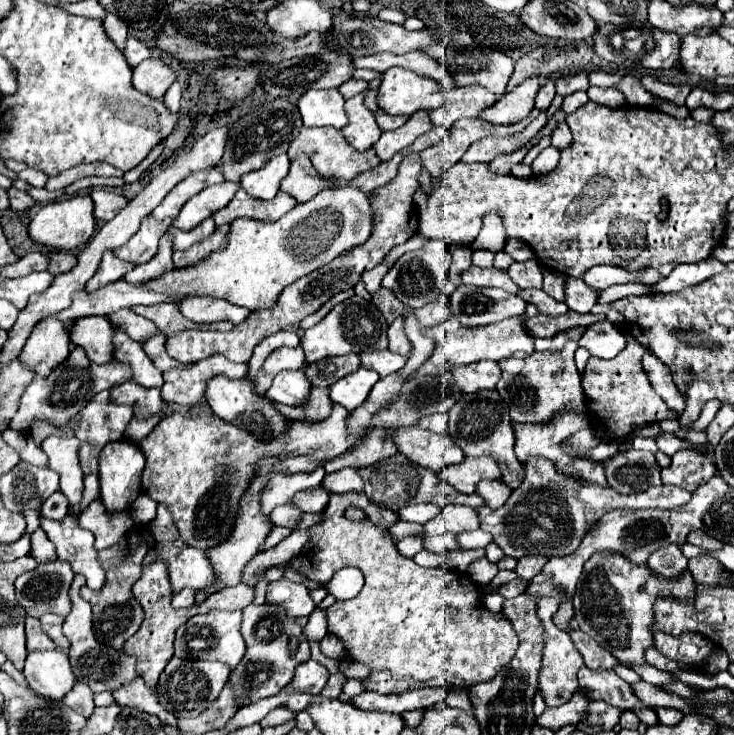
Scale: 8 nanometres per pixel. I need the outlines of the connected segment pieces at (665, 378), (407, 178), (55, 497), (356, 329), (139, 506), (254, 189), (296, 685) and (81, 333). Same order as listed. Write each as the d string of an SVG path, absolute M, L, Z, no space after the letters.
M647 351L643 355L643 367L645 367L645 371L647 371L647 375L649 375L649 380L655 391L661 393L661 397L667 401L667 405L673 411L683 413L685 401L683 401L683 395L677 391L677 387L673 383L669 367L659 357L655 357L651 351Z
M409 153L409 155L401 161L397 177L395 177L391 183L387 183L387 185L375 189L375 191L369 195L371 207L373 207L373 211L375 211L375 215L373 215L375 227L373 227L371 237L369 237L363 245L359 245L359 247L355 247L355 249L351 249L351 251L339 255L339 257L333 259L329 265L323 265L321 269L317 269L317 271L313 271L313 273L309 273L309 275L297 279L295 283L291 283L289 287L285 287L285 289L281 291L281 295L279 295L279 299L277 299L277 305L275 305L273 309L253 311L253 313L247 317L247 321L243 321L241 325L235 325L235 327L233 327L231 331L227 331L227 333L203 331L203 329L185 329L185 331L175 333L173 337L167 339L167 353L169 353L169 357L173 357L175 361L187 365L187 363L197 363L197 361L201 361L201 359L207 359L207 357L211 357L211 355L215 355L215 353L221 353L221 355L225 355L227 359L231 359L233 363L247 363L249 357L253 355L255 345L261 343L265 337L269 337L269 335L273 335L273 333L277 333L277 331L283 331L283 329L285 329L285 331L297 331L297 329L299 329L299 323L303 321L303 317L315 313L315 311L317 311L325 301L329 301L335 293L347 291L347 289L355 287L355 283L361 279L361 275L363 275L365 271L369 271L369 269L373 269L375 265L379 265L379 263L385 259L385 255L387 255L393 247L405 243L409 237L413 237L413 235L417 233L417 213L415 213L413 193L415 193L417 187L419 187L419 179L417 179L417 177L419 177L419 173L421 173L421 169L423 169L421 157L419 157L417 153Z
M61 491L53 493L41 507L41 517L47 517L53 521L61 521L67 513L69 513L69 503Z
M353 295L351 299L335 305L323 321L319 321L315 327L307 329L301 337L301 349L305 351L305 365L317 363L327 357L335 355L347 355L347 353L365 353L365 351L383 351L387 349L387 323L379 309L373 303L367 303L365 299Z
M139 495L135 501L133 501L133 507L131 507L131 517L137 525L145 525L149 523L153 517L155 517L155 511L157 511L157 503L153 499L149 499L147 495Z
M285 153L277 155L259 171L251 171L251 173L243 175L241 187L257 199L273 199L279 193L279 183L289 173L289 165L291 165L291 161Z
M309 659L297 667L291 687L297 691L309 691L313 695L319 695L325 687L327 679L329 679L329 671L321 663Z
M81 317L73 323L71 341L85 349L93 363L113 361L115 327L105 317Z

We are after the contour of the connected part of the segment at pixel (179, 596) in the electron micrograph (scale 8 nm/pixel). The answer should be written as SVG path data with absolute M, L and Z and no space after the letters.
M181 589L179 593L173 595L173 607L179 609L179 607L191 607L195 601L195 591L193 589Z

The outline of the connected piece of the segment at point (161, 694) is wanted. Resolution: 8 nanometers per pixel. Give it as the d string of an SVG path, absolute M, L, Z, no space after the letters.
M171 657L167 663L159 683L157 683L157 697L159 703L169 711L169 713L183 713L183 711L193 711L201 713L205 711L221 693L223 685L229 679L231 669L225 663L211 663L211 661L199 661L199 659L181 659L181 657Z

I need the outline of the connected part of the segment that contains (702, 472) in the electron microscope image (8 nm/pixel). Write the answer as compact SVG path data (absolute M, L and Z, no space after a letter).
M681 449L671 457L671 465L661 469L661 481L665 485L677 485L681 489L695 491L699 485L705 485L715 473L715 463L707 453Z

